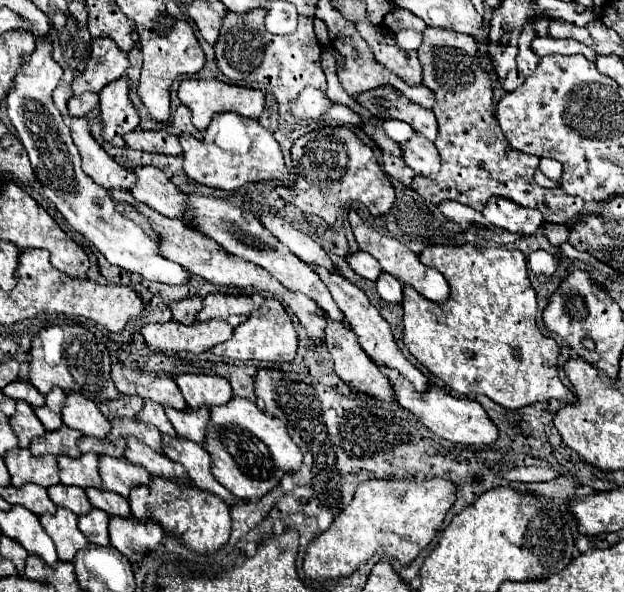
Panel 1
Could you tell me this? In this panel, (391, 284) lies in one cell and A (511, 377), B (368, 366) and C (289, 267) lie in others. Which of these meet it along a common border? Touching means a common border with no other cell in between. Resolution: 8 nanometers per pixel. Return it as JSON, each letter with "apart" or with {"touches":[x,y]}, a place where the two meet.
{"A":{"touches":[402,294]},"B":"apart","C":"apart"}

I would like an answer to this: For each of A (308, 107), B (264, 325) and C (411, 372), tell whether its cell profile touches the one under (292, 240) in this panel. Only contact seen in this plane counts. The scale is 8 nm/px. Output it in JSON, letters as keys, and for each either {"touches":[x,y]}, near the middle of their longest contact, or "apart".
{"A":"apart","B":"apart","C":{"touches":[325,268]}}

